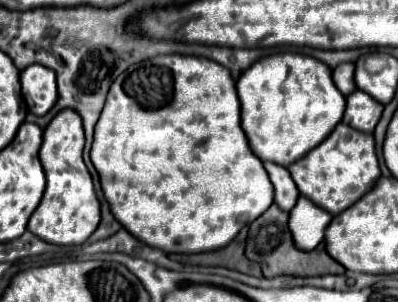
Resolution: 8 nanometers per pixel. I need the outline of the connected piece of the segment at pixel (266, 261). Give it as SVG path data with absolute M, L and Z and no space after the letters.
M272 204L260 218L256 218L250 224L250 232L248 232L248 240L246 240L246 256L252 262L260 262L262 266L262 274L266 278L274 278L274 276L324 276L324 274L344 274L344 268L340 264L336 264L324 244L320 244L316 250L312 252L304 252L298 250L294 246L294 240L290 236L288 230L288 212L280 210L276 204Z

